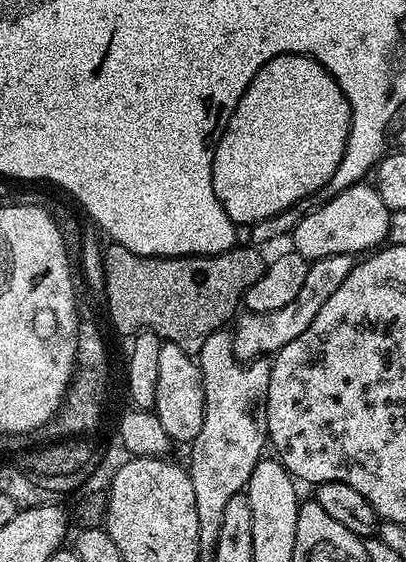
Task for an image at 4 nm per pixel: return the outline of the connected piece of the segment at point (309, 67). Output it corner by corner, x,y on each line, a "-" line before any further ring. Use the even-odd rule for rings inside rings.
289,52
269,60
255,74
250,85
244,90
236,110
230,116
230,120
226,123
225,128
222,129
214,145
214,161
212,162
213,192
216,194
220,204
224,206
225,213
228,214
231,223
236,226
254,222
255,224
261,223
278,213
282,213
296,202
309,199
317,194
328,182
328,178
332,178
332,174
336,174
336,170
340,166
340,158
346,155
346,143
348,142
349,133
350,103
344,94
344,90
340,90
336,78
332,78
332,74
328,74
328,70
323,64
316,62
311,56
301,56
295,52

